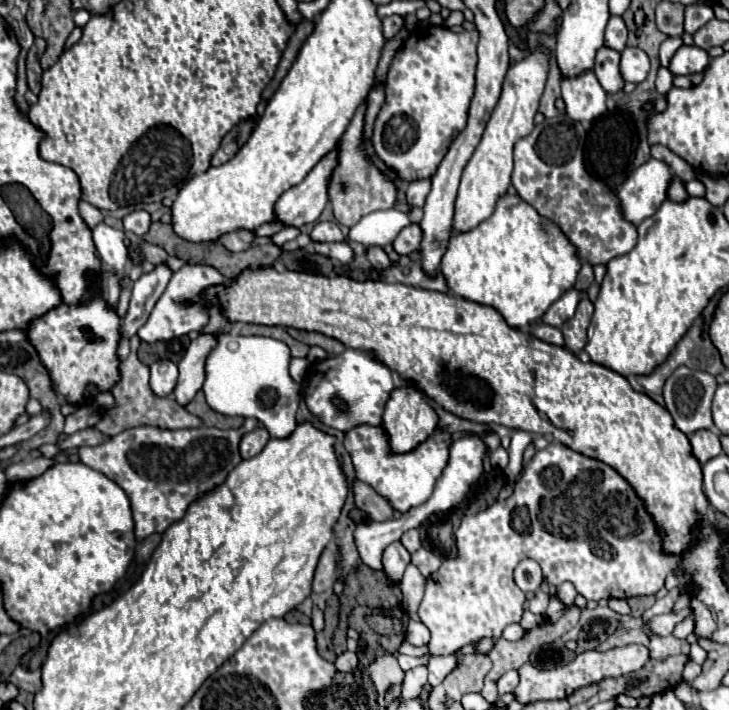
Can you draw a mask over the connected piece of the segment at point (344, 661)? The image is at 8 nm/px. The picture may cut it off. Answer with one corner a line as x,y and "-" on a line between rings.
346,651
337,656
334,665
337,671
351,672
355,670
358,665
358,657
356,653

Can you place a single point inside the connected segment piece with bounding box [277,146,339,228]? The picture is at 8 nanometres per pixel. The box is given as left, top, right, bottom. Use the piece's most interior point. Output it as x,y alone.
303,203

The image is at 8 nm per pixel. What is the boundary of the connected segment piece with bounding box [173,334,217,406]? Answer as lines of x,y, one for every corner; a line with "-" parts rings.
199,334
189,344
183,360
179,362
179,382
173,392
181,406
185,406
197,394
197,390
201,390
205,380
205,360
215,346
217,334

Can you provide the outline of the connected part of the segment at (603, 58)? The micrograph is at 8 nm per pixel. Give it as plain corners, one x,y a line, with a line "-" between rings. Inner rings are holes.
603,46
597,52
595,76
597,76
599,84
603,86
603,90
609,94
615,94
615,92
623,90
623,86
625,86
625,80
623,80
621,70
619,70
619,60
621,60
621,54
613,52
611,48

